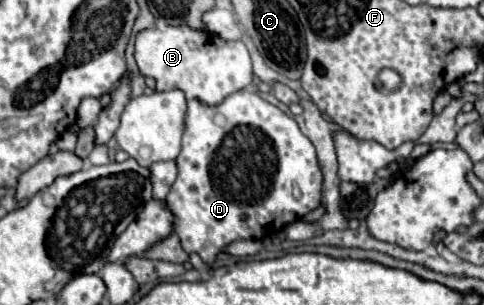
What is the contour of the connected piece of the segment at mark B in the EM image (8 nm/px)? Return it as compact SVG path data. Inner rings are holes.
M187 25L147 29L135 41L137 67L145 77L157 81L157 91L181 89L187 99L199 99L205 105L219 105L225 97L251 85L251 57L241 41L223 41L207 31L195 31Z

